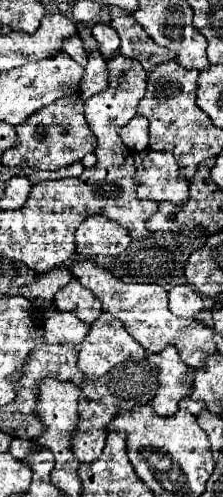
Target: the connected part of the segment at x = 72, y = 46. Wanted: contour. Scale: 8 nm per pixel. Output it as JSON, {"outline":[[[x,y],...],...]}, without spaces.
{"outline":[[[76,33],[76,35],[72,35],[72,39],[70,39],[70,37],[68,37],[68,39],[64,39],[62,49],[64,49],[72,59],[76,59],[80,65],[86,65],[88,55],[86,55],[86,51],[84,51],[84,47],[82,47],[82,39],[80,39],[80,35],[78,35],[78,33]]]}

